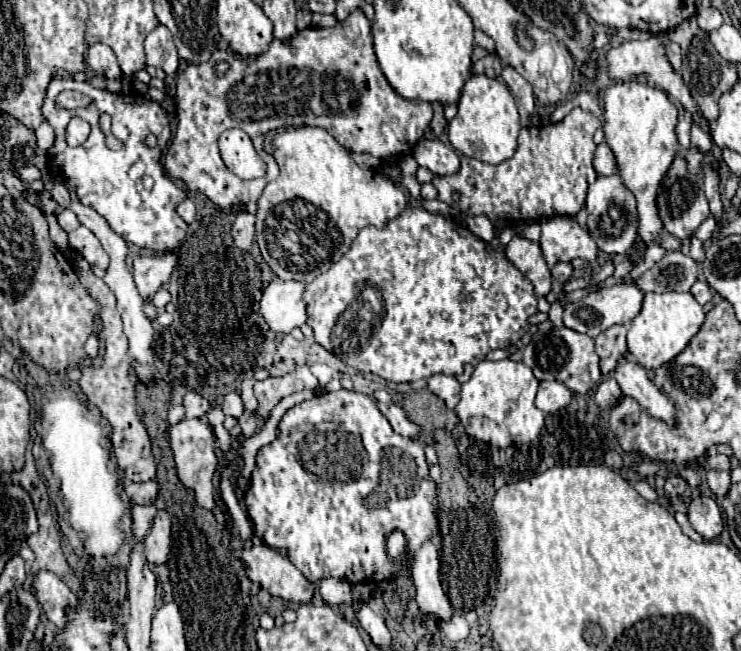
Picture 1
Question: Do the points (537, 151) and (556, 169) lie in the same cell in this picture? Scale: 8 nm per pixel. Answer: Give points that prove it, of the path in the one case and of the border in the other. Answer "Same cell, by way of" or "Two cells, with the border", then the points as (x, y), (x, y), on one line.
Same cell, by way of (554, 159)

